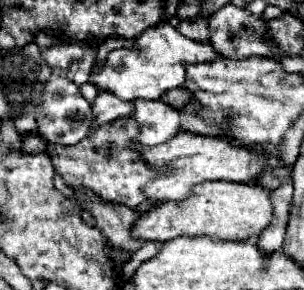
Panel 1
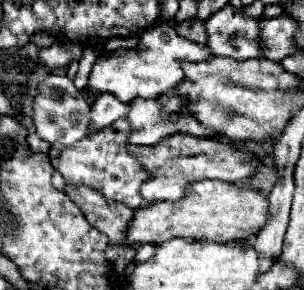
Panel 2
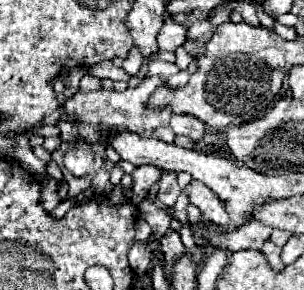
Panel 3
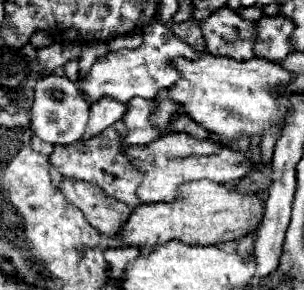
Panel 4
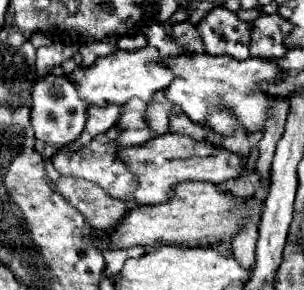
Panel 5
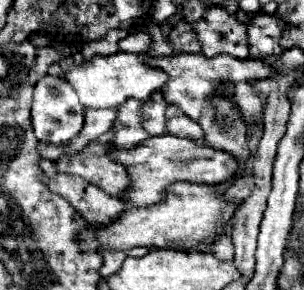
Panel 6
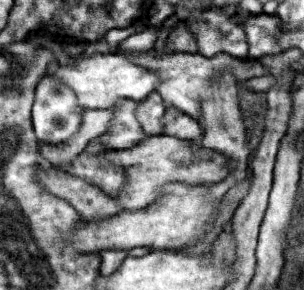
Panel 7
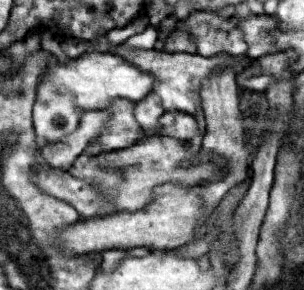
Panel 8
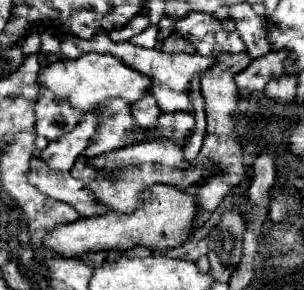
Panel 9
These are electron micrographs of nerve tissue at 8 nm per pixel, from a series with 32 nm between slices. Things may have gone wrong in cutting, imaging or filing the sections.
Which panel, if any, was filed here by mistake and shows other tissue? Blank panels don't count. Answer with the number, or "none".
3

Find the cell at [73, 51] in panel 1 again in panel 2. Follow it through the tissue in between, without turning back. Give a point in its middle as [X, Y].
[59, 56]

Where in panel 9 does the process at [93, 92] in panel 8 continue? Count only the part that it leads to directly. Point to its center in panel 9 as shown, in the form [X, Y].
[85, 83]

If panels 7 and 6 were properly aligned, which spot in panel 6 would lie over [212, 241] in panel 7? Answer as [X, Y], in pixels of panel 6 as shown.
[212, 241]

